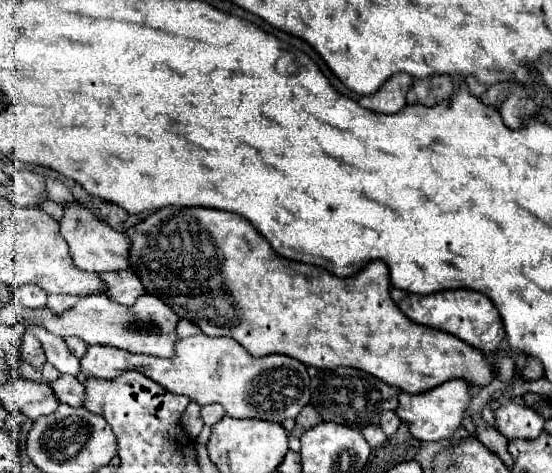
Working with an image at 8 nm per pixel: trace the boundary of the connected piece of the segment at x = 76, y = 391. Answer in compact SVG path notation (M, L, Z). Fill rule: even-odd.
M62 374L50 386L52 386L52 390L54 390L54 394L58 396L60 402L70 404L70 406L82 406L84 396L86 396L86 388L84 388L84 384L78 378Z

